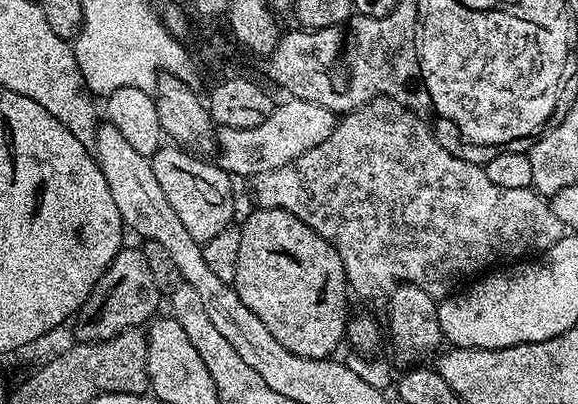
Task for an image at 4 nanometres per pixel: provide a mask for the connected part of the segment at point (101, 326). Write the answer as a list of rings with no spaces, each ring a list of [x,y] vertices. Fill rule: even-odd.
[[[124,247],[109,263],[101,279],[93,287],[87,301],[73,318],[75,333],[80,342],[104,341],[121,335],[126,329],[137,329],[146,326],[156,316],[155,308],[159,305],[161,294],[157,283],[153,283],[153,274],[145,260],[142,248]],[[155,313],[155,314],[154,314]]]

